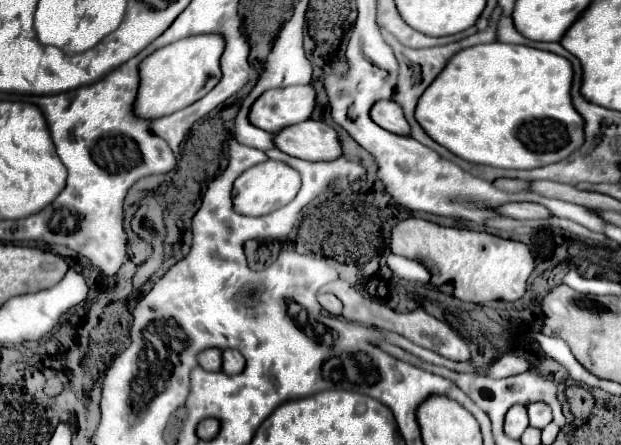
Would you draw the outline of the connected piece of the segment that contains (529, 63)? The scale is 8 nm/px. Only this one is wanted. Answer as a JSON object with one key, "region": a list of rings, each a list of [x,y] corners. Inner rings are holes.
{"region":[[[479,44],[457,52],[447,62],[447,68],[435,78],[435,84],[423,92],[415,116],[435,142],[467,162],[529,170],[565,160],[585,142],[585,124],[573,106],[571,86],[573,66],[563,56],[519,44]]]}

